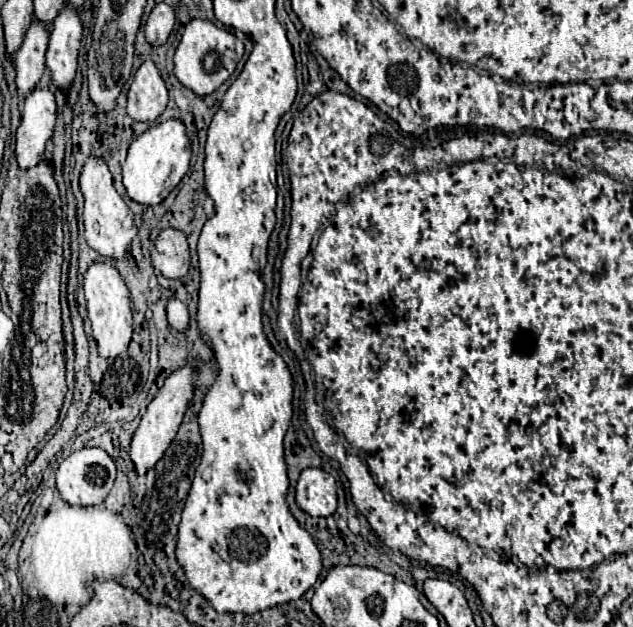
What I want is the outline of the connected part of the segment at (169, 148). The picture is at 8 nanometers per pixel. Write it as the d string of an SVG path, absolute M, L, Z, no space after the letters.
M167 119L149 127L129 147L123 163L123 185L127 195L143 205L159 205L183 179L191 165L191 143L181 119Z

